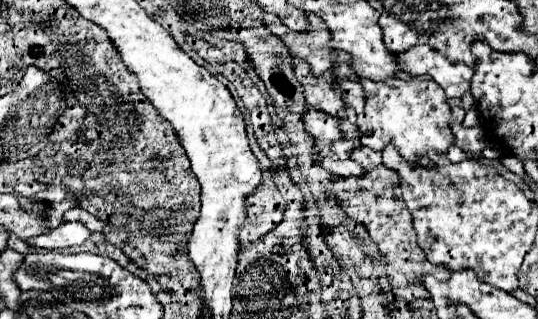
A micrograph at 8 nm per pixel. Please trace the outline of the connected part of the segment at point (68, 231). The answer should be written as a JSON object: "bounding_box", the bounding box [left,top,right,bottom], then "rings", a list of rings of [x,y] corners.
{"bounding_box":[28,223,90,251],"rings":[[[62,223],[58,225],[56,229],[50,229],[50,233],[44,233],[44,235],[38,235],[38,237],[32,237],[28,241],[30,247],[36,247],[36,249],[48,249],[48,251],[60,251],[60,249],[68,249],[68,247],[74,247],[74,245],[82,245],[86,239],[88,239],[90,231],[82,225],[82,223]]]}

